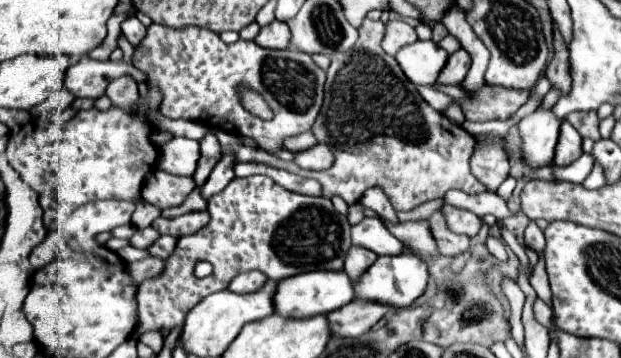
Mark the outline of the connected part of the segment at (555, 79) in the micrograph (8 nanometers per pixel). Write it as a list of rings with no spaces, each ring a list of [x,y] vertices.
[[[555,26],[555,44],[553,44],[553,48],[555,48],[555,56],[553,56],[551,64],[545,70],[545,76],[549,78],[553,90],[557,90],[561,96],[567,96],[569,90],[571,90],[571,76],[567,72],[569,52],[567,52],[567,48],[565,48],[559,32],[557,32],[557,26]]]

